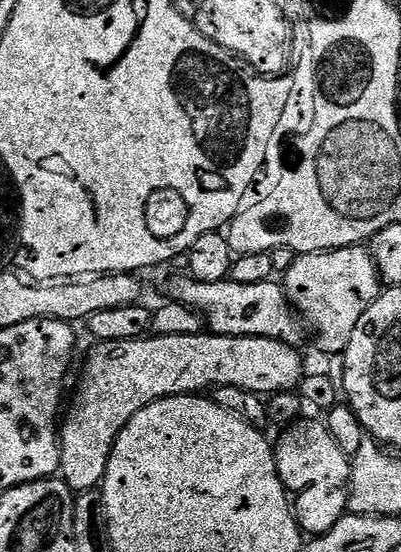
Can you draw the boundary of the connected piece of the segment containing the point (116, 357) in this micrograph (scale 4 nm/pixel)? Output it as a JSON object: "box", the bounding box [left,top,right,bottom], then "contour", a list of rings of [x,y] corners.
{"box":[60,335,304,494],"contour":[[[151,335],[141,340],[99,343],[97,347],[82,372],[82,385],[74,396],[74,405],[70,413],[68,408],[60,424],[60,476],[78,494],[101,485],[115,438],[144,406],[169,396],[202,394],[220,386],[240,386],[240,390],[259,394],[289,392],[301,385],[304,375],[302,356],[295,345],[263,336]]]}

